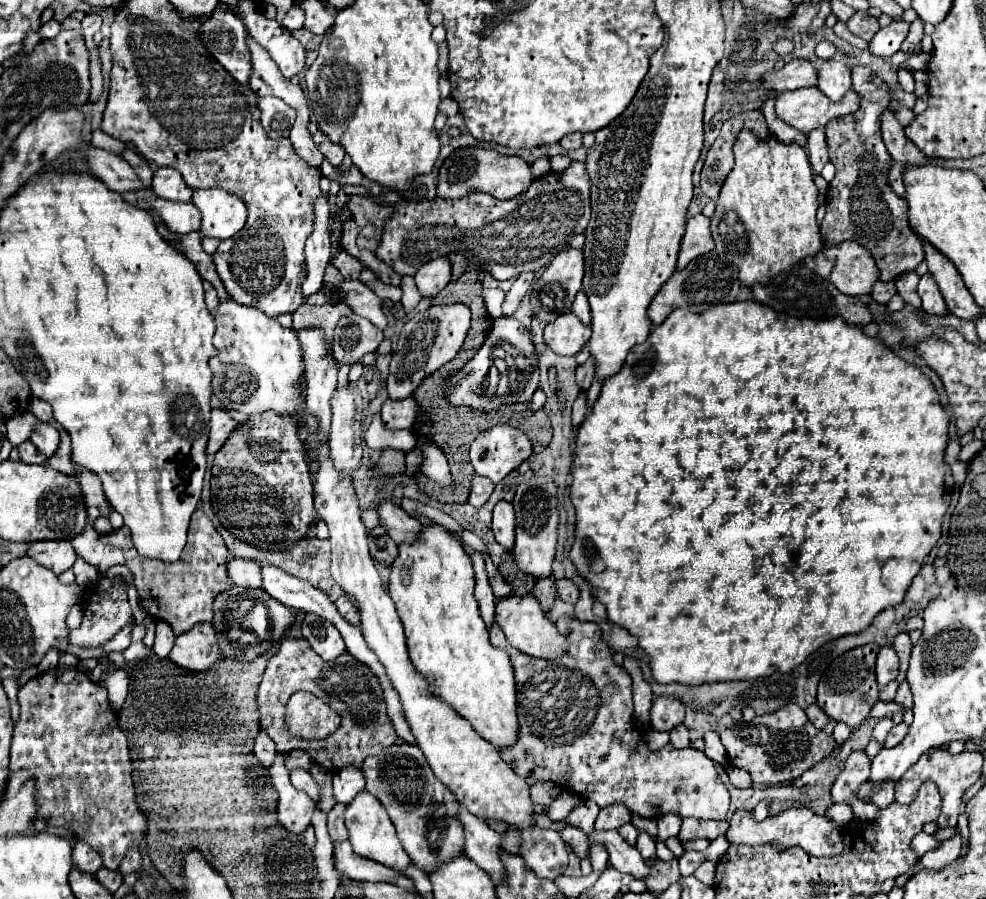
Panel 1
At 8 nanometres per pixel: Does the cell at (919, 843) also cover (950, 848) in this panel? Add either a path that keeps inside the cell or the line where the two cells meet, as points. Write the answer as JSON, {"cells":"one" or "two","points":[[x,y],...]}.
{"cells":"two","points":[[919,857],[922,857],[926,852],[929,852],[930,850],[937,848],[940,845],[940,841]]}

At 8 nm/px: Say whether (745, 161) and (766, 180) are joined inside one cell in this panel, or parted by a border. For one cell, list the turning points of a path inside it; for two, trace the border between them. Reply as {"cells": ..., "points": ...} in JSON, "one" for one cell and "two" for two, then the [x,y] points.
{"cells":"one","points":[[753,172]]}

